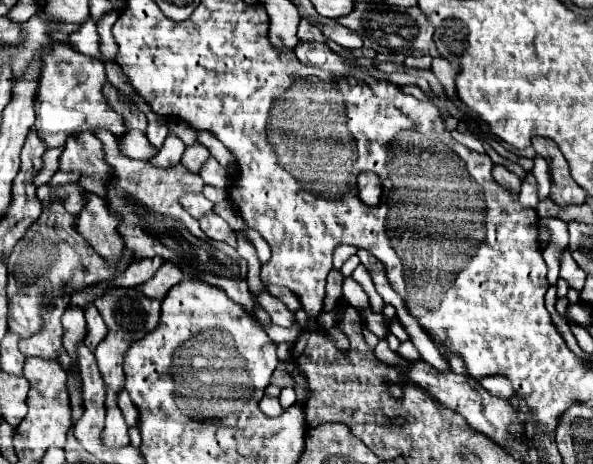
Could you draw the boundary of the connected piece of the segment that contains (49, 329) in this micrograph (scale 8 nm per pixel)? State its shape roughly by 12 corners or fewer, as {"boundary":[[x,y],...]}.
{"boundary":[[69,295],[57,297],[41,315],[43,327],[19,341],[25,357],[55,359],[63,347],[61,315]]}

